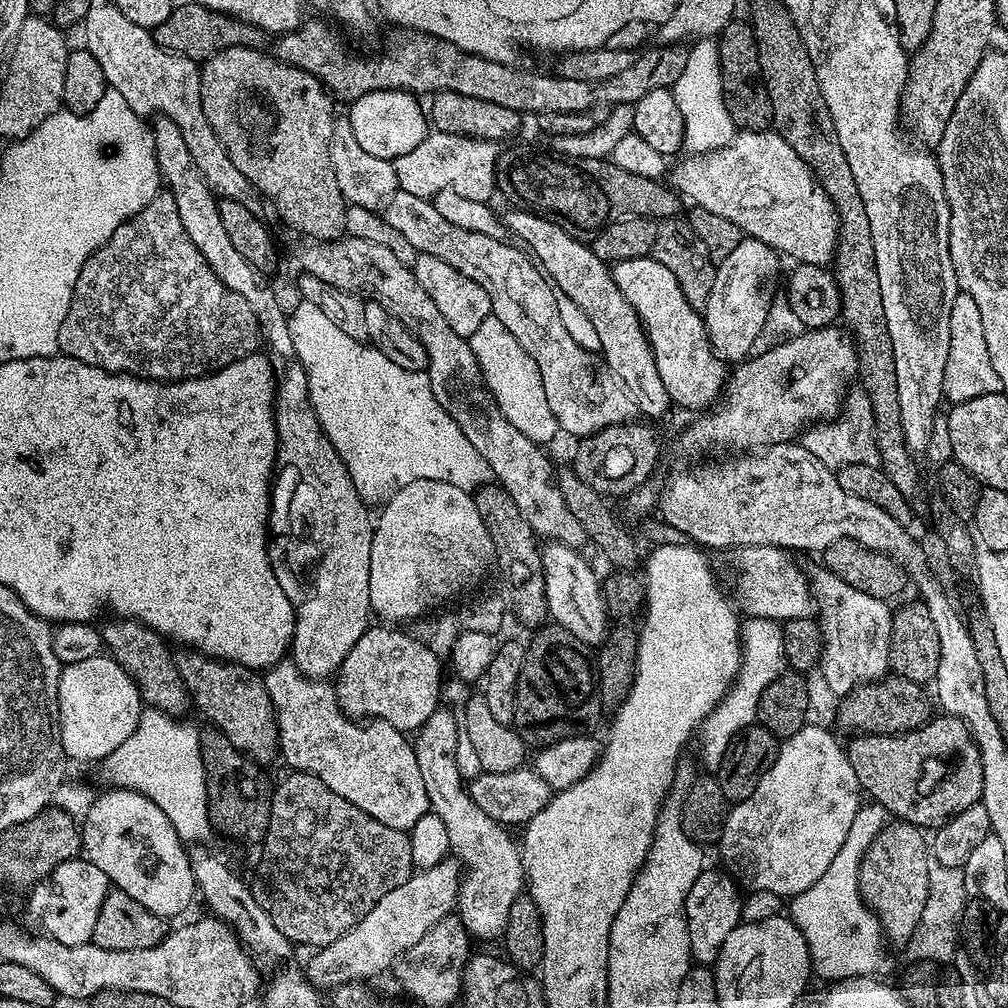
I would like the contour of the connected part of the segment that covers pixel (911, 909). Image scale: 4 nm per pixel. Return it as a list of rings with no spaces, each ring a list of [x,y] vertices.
[[[903,822],[889,823],[874,838],[874,842],[860,859],[860,897],[880,920],[880,929],[893,945],[904,946],[914,934],[917,925],[916,916],[924,900],[924,892],[930,887],[928,880],[928,860],[930,864],[930,848],[926,843],[925,833],[915,824]]]

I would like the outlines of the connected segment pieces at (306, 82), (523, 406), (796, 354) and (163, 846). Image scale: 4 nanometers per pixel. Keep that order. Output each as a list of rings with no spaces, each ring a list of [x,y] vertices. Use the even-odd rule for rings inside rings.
[[[241,46],[239,48],[231,48],[230,50],[222,50],[208,60],[203,61],[200,68],[200,89],[202,90],[202,110],[206,114],[206,122],[210,122],[214,134],[218,134],[222,146],[226,146],[226,154],[230,158],[230,162],[234,162],[234,166],[238,166],[240,173],[252,183],[253,188],[267,203],[269,200],[270,203],[276,204],[276,212],[280,215],[281,222],[286,227],[293,228],[296,232],[301,232],[304,235],[301,237],[304,238],[338,240],[345,235],[346,201],[342,190],[338,190],[338,178],[334,178],[334,166],[330,162],[330,138],[334,134],[334,122],[338,112],[337,109],[332,109],[334,100],[323,82],[306,70],[283,64],[282,61],[276,59],[275,55],[268,54],[268,56],[263,56],[256,48]]]
[[[494,315],[488,316],[468,341],[475,357],[478,358],[484,383],[502,410],[503,416],[526,435],[526,438],[541,446],[547,445],[546,442],[557,436],[559,428],[546,399],[546,390],[543,389],[537,363],[530,354],[526,354],[510,330]]]
[[[840,326],[799,334],[737,363],[718,403],[701,411],[697,415],[700,417],[681,434],[681,446],[724,452],[720,454],[747,454],[770,444],[795,441],[805,428],[833,419],[841,411],[848,383],[857,379],[860,370],[856,346]]]
[[[112,788],[93,799],[88,813],[82,818],[80,842],[83,855],[91,864],[98,866],[102,874],[106,874],[109,885],[119,891],[130,894],[134,902],[142,902],[146,910],[154,914],[171,918],[184,912],[192,904],[192,895],[197,895],[196,879],[188,861],[190,855],[186,844],[174,830],[170,818],[155,804],[150,802],[141,792],[129,788]]]

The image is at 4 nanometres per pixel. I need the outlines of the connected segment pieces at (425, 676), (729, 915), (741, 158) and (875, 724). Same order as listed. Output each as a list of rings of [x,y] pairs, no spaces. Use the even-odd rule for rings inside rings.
[[[396,626],[380,627],[384,628],[368,627],[362,634],[362,638],[358,638],[358,642],[354,642],[354,650],[350,650],[350,654],[346,654],[346,658],[340,663],[340,670],[334,676],[336,697],[345,716],[385,720],[398,731],[412,734],[428,721],[430,714],[434,714],[437,708],[441,707],[441,657],[411,631],[408,631],[409,633],[399,632],[396,629],[399,627]]]
[[[707,867],[694,880],[694,885],[690,886],[686,902],[683,904],[683,910],[691,954],[697,965],[715,965],[717,956],[721,952],[722,942],[726,940],[730,931],[741,923],[742,904],[743,897],[739,885],[723,869]]]
[[[774,130],[763,132],[737,131],[732,141],[713,152],[685,155],[680,165],[670,172],[670,184],[689,205],[710,210],[710,214],[719,214],[730,218],[734,226],[740,228],[745,237],[766,242],[777,253],[793,256],[793,261],[801,264],[833,263],[836,254],[836,241],[840,239],[840,219],[836,208],[830,202],[826,190],[816,180],[816,175],[786,146],[783,138]]]
[[[889,674],[883,680],[861,686],[855,692],[843,697],[839,701],[840,709],[836,712],[836,720],[848,731],[848,734],[901,736],[903,732],[912,732],[916,728],[921,728],[933,715],[933,701],[929,693],[927,696],[924,691],[921,685],[907,680],[904,676]]]

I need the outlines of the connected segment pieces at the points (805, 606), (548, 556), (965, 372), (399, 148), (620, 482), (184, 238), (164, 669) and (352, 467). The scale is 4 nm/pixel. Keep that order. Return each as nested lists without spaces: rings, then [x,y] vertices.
[[[760,544],[756,548],[743,546],[735,549],[736,596],[735,603],[745,617],[757,616],[777,622],[787,622],[814,612],[812,586],[809,577],[792,561],[791,551]]]
[[[548,542],[543,545],[540,553],[540,564],[544,567],[544,589],[548,603],[548,615],[557,624],[561,624],[574,638],[578,638],[585,646],[603,644],[606,633],[610,628],[608,609],[605,607],[604,596],[601,592],[601,577],[579,556],[577,549],[571,544]]]
[[[957,292],[954,307],[950,309],[950,354],[946,358],[946,374],[942,378],[944,400],[949,405],[970,402],[970,398],[982,398],[982,394],[1000,391],[1000,379],[990,362],[990,350],[986,347],[986,330],[982,327],[982,314],[974,298],[965,292]]]
[[[384,89],[370,91],[354,100],[347,113],[348,121],[354,131],[354,138],[362,150],[369,152],[374,158],[394,161],[407,151],[414,150],[428,136],[430,122],[423,105],[413,93],[404,89]]]
[[[640,423],[606,426],[577,443],[580,445],[576,448],[574,471],[586,486],[594,486],[605,498],[627,498],[633,490],[649,483],[648,475],[655,470],[656,459],[660,456],[660,440],[650,425]]]
[[[164,190],[156,195],[136,216],[130,217],[125,224],[118,226],[114,234],[82,266],[78,274],[78,282],[72,288],[68,301],[68,313],[58,330],[58,346],[63,355],[78,358],[78,362],[86,362],[90,366],[98,366],[107,372],[118,372],[125,376],[141,376],[144,380],[193,380],[196,376],[206,376],[210,372],[217,372],[230,362],[241,360],[247,356],[259,353],[262,348],[260,323],[256,321],[254,310],[250,310],[250,302],[242,298],[242,294],[230,291],[221,280],[210,270],[210,266],[202,258],[202,254],[190,242],[186,230],[182,226],[182,218],[178,218],[178,206],[174,202],[171,192]]]
[[[112,618],[108,625],[103,625],[102,635],[107,655],[124,667],[126,674],[136,683],[141,701],[147,707],[175,717],[190,708],[190,697],[180,677],[176,656],[167,648],[169,645],[165,637],[131,618]]]
[[[300,300],[297,305],[296,309],[291,309],[288,318],[290,338],[294,342],[294,350],[296,351],[295,359],[300,360],[299,367],[308,379],[308,397],[314,406],[314,414],[322,426],[326,438],[334,446],[334,450],[340,455],[344,465],[348,467],[350,478],[365,504],[369,506],[383,505],[398,490],[402,490],[402,486],[410,486],[410,482],[418,482],[419,480],[450,482],[450,486],[469,490],[482,488],[485,484],[493,483],[494,477],[486,458],[482,458],[482,454],[478,454],[478,450],[474,450],[474,446],[468,441],[466,434],[462,434],[458,422],[454,422],[454,418],[450,418],[450,414],[446,414],[446,410],[442,410],[442,406],[438,406],[438,398],[434,398],[434,390],[430,386],[427,371],[402,370],[402,366],[390,362],[390,358],[386,358],[386,354],[382,354],[377,348],[373,348],[371,343],[350,338],[350,334],[342,334],[342,330],[338,330],[338,326],[334,326],[334,322],[330,322],[330,318],[326,318],[326,314],[322,314],[322,310],[318,310],[318,306],[314,306],[314,302]]]

